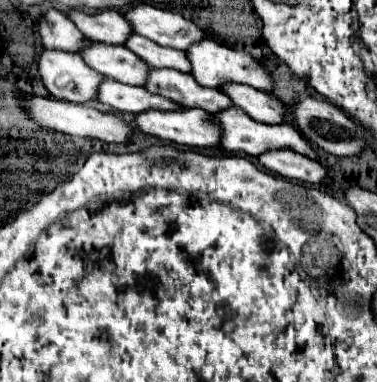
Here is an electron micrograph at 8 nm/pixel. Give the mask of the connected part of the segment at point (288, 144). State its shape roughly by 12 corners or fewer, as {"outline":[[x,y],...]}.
{"outline":[[240,107],[212,115],[222,147],[252,157],[294,149],[324,159],[290,123],[266,125]]}

